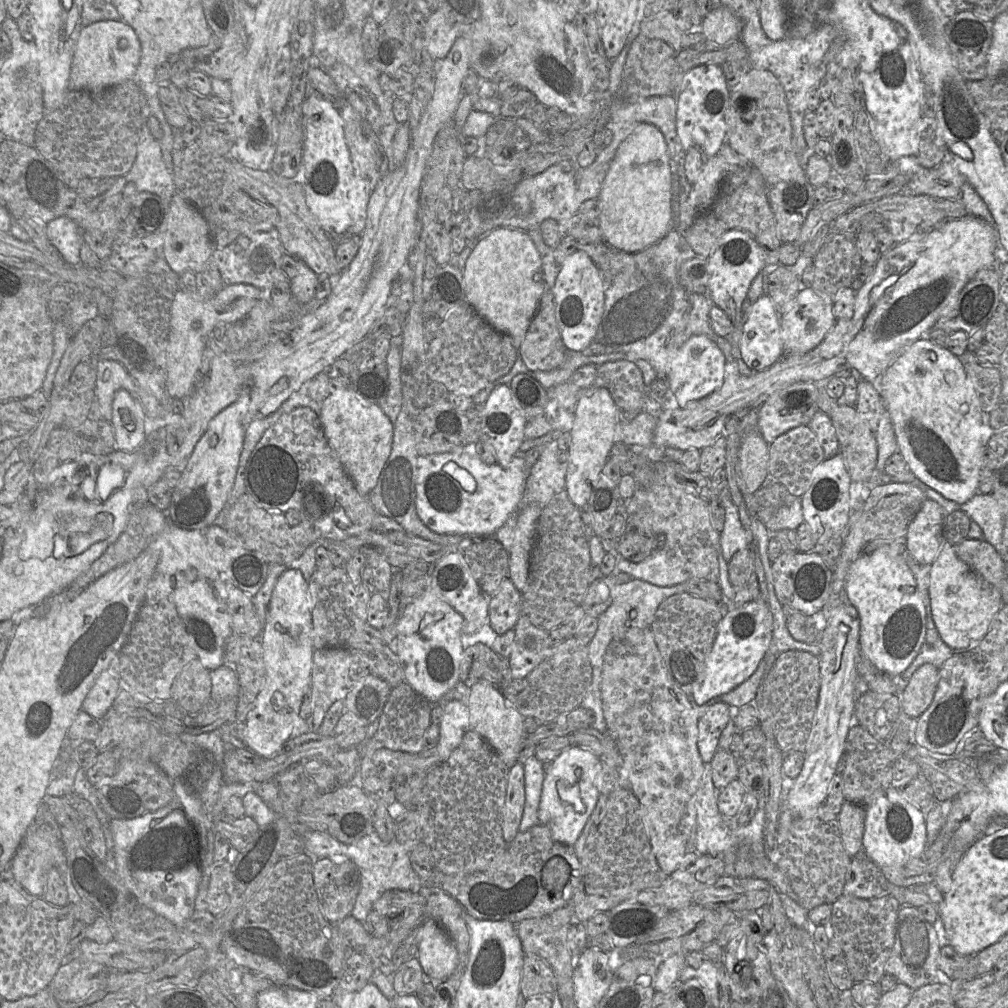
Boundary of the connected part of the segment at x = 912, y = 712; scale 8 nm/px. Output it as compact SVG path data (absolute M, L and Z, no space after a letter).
M930 663L921 665L910 678L907 686L897 694L902 694L900 704L905 712L912 718L918 719L930 706L934 699L939 682L939 669Z

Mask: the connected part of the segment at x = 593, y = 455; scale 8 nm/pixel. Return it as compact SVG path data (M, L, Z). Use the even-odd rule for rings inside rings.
M596 388L582 393L574 407L571 442L566 452L565 477L565 490L570 500L579 508L587 504L593 487L608 461L612 445L620 441L620 436L617 435L619 423L619 411L607 389Z

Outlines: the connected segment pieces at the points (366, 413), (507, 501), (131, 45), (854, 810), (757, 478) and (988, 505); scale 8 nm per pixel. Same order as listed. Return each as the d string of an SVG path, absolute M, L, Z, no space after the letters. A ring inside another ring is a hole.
M336 389L321 403L320 421L326 439L355 484L357 491L369 496L391 453L394 425L377 403L366 400L351 389Z
M455 449L452 452L439 453L426 456L418 456L416 474L416 509L420 519L434 532L440 534L457 534L460 536L492 536L512 515L517 515L520 503L525 490L526 480L531 467L524 461L523 455L515 455L507 466L498 463L488 465L483 463L478 456L469 455L462 449Z
M104 20L84 26L75 48L69 90L102 91L134 78L141 45L134 29L123 21Z
M845 801L839 814L842 842L846 852L854 857L863 850L865 806Z
M758 430L749 431L741 442L738 461L738 487L744 494L755 494L768 482L769 444Z
M910 471L891 479L891 482L912 483L923 490L926 498L934 500L943 512L962 511L976 522L983 532L983 540L991 544L1003 557L1003 528L1005 517L991 494L976 493L965 503L956 503L944 498L925 485Z

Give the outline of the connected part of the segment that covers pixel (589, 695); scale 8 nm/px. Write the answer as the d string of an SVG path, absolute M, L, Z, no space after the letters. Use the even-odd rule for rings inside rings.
M606 575L593 581L588 587L582 603L586 614L598 617L596 633L587 645L589 661L592 667L592 681L580 704L581 707L594 713L592 728L609 734L603 713L601 699L601 675L606 650L614 639L619 639L627 627L651 627L659 605L668 597L687 592L687 583L660 587L639 579L631 579L627 583L618 584L612 575Z

